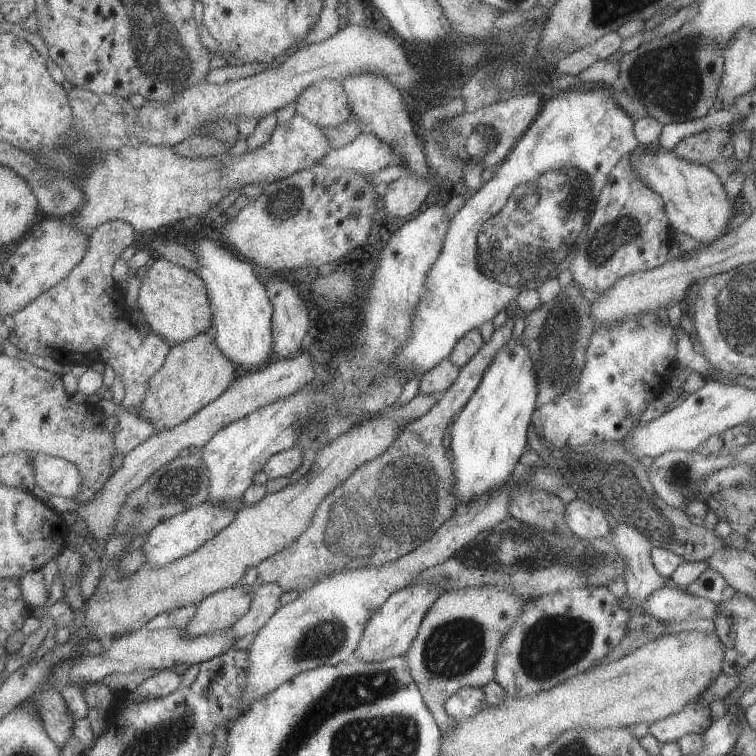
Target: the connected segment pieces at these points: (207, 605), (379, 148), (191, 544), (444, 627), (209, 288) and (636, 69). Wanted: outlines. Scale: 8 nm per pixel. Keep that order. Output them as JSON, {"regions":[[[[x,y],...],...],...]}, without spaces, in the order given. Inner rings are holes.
{"regions":[[[[241,582],[206,596],[196,605],[193,618],[181,629],[194,637],[226,629],[247,612],[253,592]]],[[[369,132],[359,133],[349,144],[331,149],[319,163],[327,168],[342,168],[362,175],[373,175],[396,163],[391,147]]],[[[242,500],[233,501],[230,505],[221,501],[203,501],[201,504],[188,508],[180,515],[158,522],[147,534],[141,550],[144,552],[144,564],[160,567],[197,550],[206,540],[213,538],[222,528],[233,522],[237,511],[243,507]]],[[[469,587],[461,589],[447,589],[437,597],[430,606],[419,625],[416,637],[403,656],[410,675],[421,693],[423,702],[432,714],[436,725],[443,733],[449,733],[456,722],[443,708],[445,700],[456,690],[463,687],[482,687],[494,680],[494,664],[497,647],[502,637],[512,626],[519,612],[529,602],[536,598],[520,597],[509,589],[503,587]]],[[[205,236],[191,238],[191,252],[196,260],[196,275],[204,282],[212,314],[212,335],[217,348],[239,372],[251,372],[267,364],[272,352],[272,306],[266,288],[253,274],[249,262]]],[[[684,23],[671,34],[641,44],[633,52],[623,53],[619,66],[618,87],[624,90],[629,98],[641,101],[647,116],[658,120],[662,125],[668,125],[698,119],[708,113],[717,100],[716,94],[721,84],[724,60],[722,48],[717,43],[704,39],[692,24]]]]}

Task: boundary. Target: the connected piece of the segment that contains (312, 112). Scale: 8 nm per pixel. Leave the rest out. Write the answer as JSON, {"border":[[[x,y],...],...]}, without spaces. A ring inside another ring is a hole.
{"border":[[[335,79],[306,86],[294,103],[297,114],[321,128],[337,126],[352,116],[342,84]]]}

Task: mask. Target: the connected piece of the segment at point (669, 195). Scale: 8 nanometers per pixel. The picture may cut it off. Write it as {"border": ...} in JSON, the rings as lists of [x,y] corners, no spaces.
{"border":[[[639,144],[628,154],[628,158],[637,178],[661,197],[671,230],[708,244],[722,235],[727,220],[733,216],[733,200],[727,198],[720,178],[707,165],[692,163],[661,146],[656,153],[649,153],[645,145]]]}

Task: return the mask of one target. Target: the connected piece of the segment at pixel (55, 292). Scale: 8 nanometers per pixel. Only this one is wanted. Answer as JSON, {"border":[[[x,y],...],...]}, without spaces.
{"border":[[[121,221],[104,222],[89,233],[86,253],[82,259],[71,269],[64,279],[42,292],[20,311],[12,314],[14,332],[19,340],[16,345],[21,352],[30,356],[51,356],[57,352],[68,352],[73,360],[55,360],[55,362],[75,362],[74,364],[90,366],[96,362],[107,360],[107,364],[114,371],[115,376],[121,378],[124,388],[124,397],[121,406],[125,411],[135,415],[140,414],[140,406],[148,389],[150,376],[157,372],[164,363],[170,344],[157,333],[140,335],[137,333],[129,308],[124,303],[124,294],[119,284],[111,277],[113,262],[120,258],[121,250],[133,245],[135,231],[129,224]]]}

